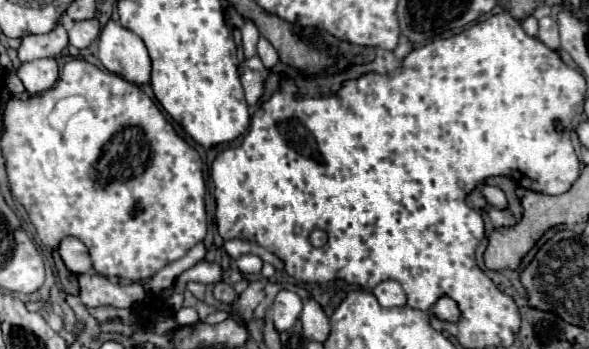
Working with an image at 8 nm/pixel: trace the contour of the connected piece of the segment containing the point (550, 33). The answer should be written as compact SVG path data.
M542 17L538 21L538 37L550 45L552 49L558 49L560 47L560 37L558 37L558 25L552 17Z

